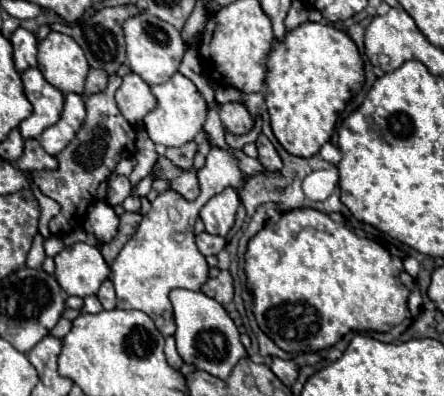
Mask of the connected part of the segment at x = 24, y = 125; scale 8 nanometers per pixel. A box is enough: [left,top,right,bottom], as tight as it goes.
[18,69,64,139]

